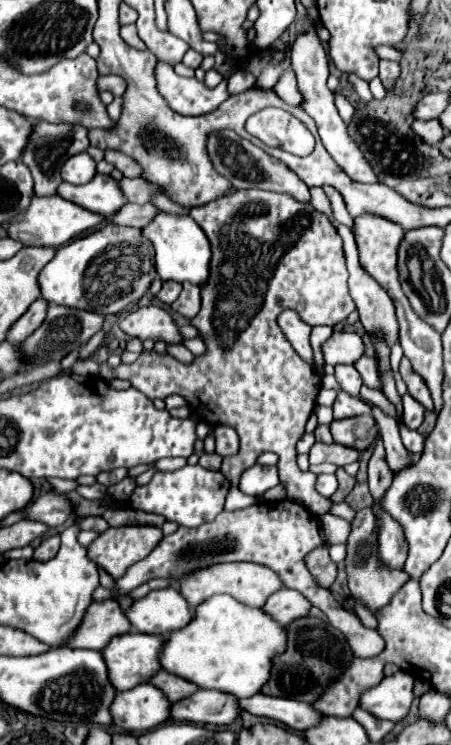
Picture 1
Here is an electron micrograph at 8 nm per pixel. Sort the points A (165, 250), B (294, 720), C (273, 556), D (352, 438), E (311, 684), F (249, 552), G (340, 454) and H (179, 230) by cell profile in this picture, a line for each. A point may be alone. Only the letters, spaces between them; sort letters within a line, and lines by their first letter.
A H
B
C F
D
E
G

